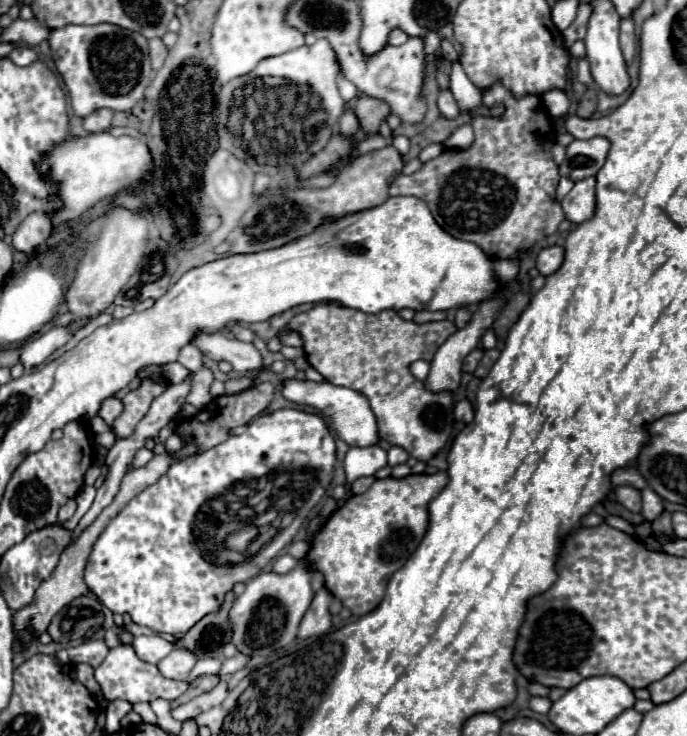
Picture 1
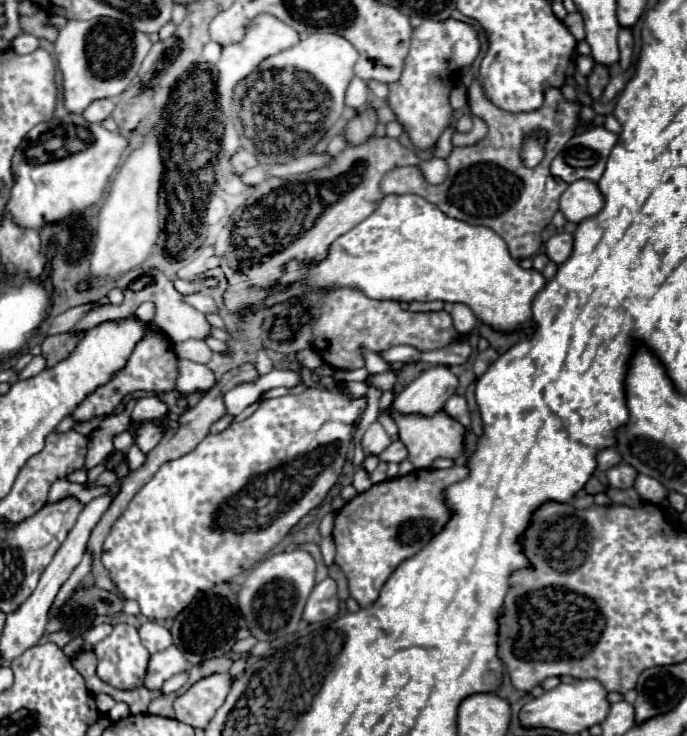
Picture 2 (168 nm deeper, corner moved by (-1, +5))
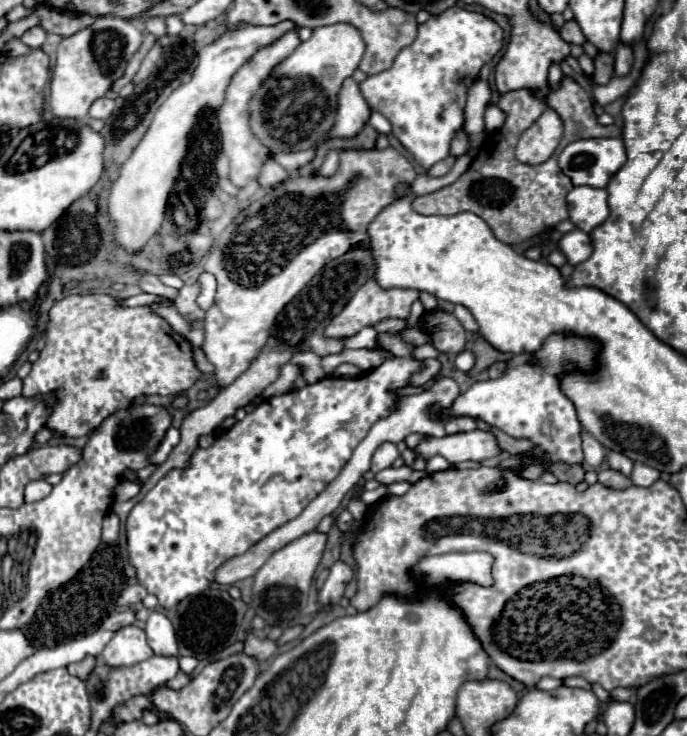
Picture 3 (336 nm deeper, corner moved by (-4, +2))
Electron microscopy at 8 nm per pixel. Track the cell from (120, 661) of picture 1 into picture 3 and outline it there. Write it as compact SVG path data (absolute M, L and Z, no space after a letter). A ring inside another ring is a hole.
M128 625L116 631L110 643L104 647L102 657L108 667L132 667L148 657L152 657L152 649L146 643L144 629L138 625Z

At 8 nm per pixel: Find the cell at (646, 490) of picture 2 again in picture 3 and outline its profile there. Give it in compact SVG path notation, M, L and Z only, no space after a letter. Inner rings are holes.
M634 465L632 471L632 483L638 487L650 487L660 479L660 473L656 469L648 469L648 465Z

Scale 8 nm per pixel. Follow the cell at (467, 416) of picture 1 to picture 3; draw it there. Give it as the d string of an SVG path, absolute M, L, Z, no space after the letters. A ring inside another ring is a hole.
M450 417L446 421L446 433L458 433L458 431L474 431L476 421L472 417Z

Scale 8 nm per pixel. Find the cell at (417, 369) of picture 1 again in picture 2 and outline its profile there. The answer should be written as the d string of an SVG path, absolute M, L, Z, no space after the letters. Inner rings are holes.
M361 348L361 356L363 356L363 360L365 360L365 368L367 368L369 372L373 372L373 374L377 374L377 372L381 372L381 374L383 374L383 372L389 372L387 362L385 362L379 354Z

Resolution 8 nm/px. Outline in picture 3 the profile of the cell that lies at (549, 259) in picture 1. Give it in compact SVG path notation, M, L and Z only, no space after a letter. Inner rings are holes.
M572 229L570 233L562 235L562 239L558 241L558 249L564 253L564 257L568 259L570 265L578 265L578 263L586 261L592 253L590 235L580 229Z

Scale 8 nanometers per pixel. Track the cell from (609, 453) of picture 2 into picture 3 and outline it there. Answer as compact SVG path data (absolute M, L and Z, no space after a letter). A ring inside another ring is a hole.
M582 433L582 449L584 449L584 461L592 467L592 469L596 469L596 467L600 467L602 463L604 463L604 459L606 459L606 449L604 449L604 445L600 445L590 433Z

